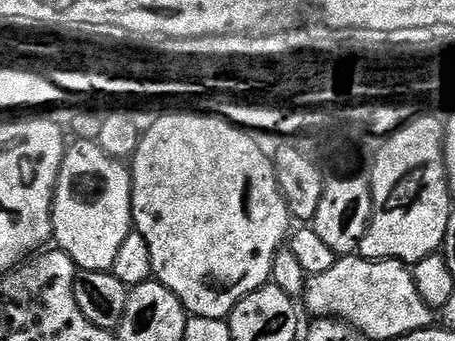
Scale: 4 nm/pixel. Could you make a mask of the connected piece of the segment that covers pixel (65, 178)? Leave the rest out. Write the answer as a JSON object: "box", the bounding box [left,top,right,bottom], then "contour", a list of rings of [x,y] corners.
{"box":[50,140,134,271],"contour":[[[74,140],[67,145],[66,155],[62,158],[63,167],[78,166],[82,174],[95,174],[102,181],[102,191],[95,202],[77,202],[76,199],[66,199],[66,190],[74,186],[70,179],[69,169],[64,168],[58,173],[58,184],[54,187],[54,213],[50,215],[52,224],[53,241],[57,249],[63,250],[79,270],[109,270],[113,271],[116,264],[116,251],[120,244],[124,244],[124,236],[128,236],[134,225],[134,213],[132,212],[132,174],[125,161],[108,156],[104,148],[98,146],[97,141]]]}

